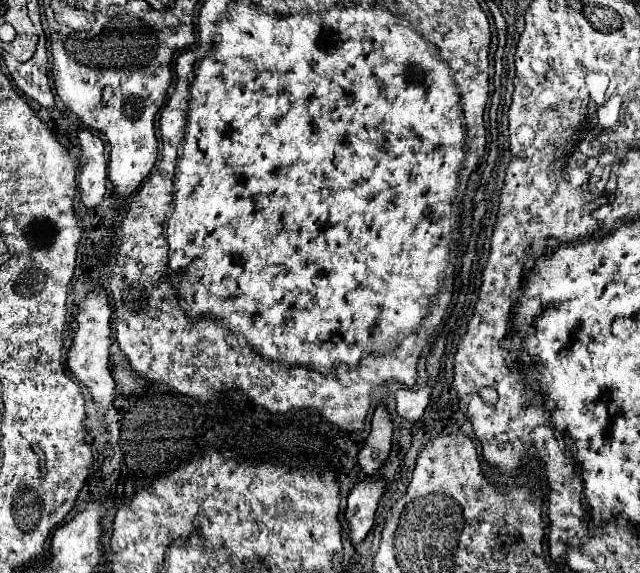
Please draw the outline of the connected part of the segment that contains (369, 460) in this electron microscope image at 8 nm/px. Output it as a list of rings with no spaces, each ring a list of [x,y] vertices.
[[[378,406],[372,418],[372,430],[370,436],[366,438],[364,448],[358,452],[358,464],[362,468],[364,474],[372,476],[376,470],[380,470],[380,466],[384,464],[384,460],[390,454],[390,440],[392,440],[392,420],[390,414],[386,412],[386,408]]]

